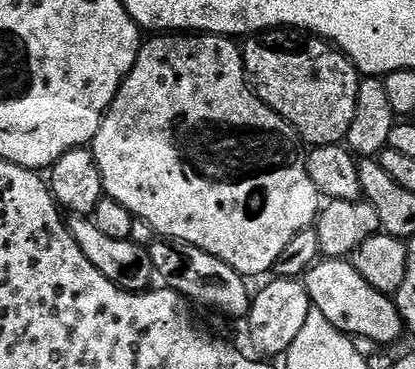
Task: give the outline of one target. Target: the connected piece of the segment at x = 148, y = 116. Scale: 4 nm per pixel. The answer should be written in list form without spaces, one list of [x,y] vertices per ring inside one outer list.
[[[171,32],[169,35],[154,35],[145,42],[138,51],[138,58],[132,71],[122,80],[118,94],[110,110],[102,118],[100,131],[92,142],[94,158],[97,159],[98,170],[102,175],[102,191],[122,207],[128,207],[132,216],[150,224],[159,238],[183,240],[192,243],[192,247],[200,247],[208,255],[216,255],[228,267],[247,279],[258,277],[261,273],[269,274],[274,268],[276,259],[300,235],[300,231],[311,228],[317,222],[320,212],[320,194],[312,183],[306,166],[307,146],[302,136],[272,107],[268,107],[254,94],[254,87],[246,76],[246,68],[242,62],[241,48],[231,38],[217,37],[215,33]]]

